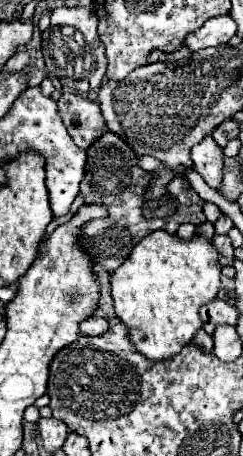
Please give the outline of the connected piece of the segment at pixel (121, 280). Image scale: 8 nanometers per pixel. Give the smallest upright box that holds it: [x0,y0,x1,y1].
[112,230,220,360]

